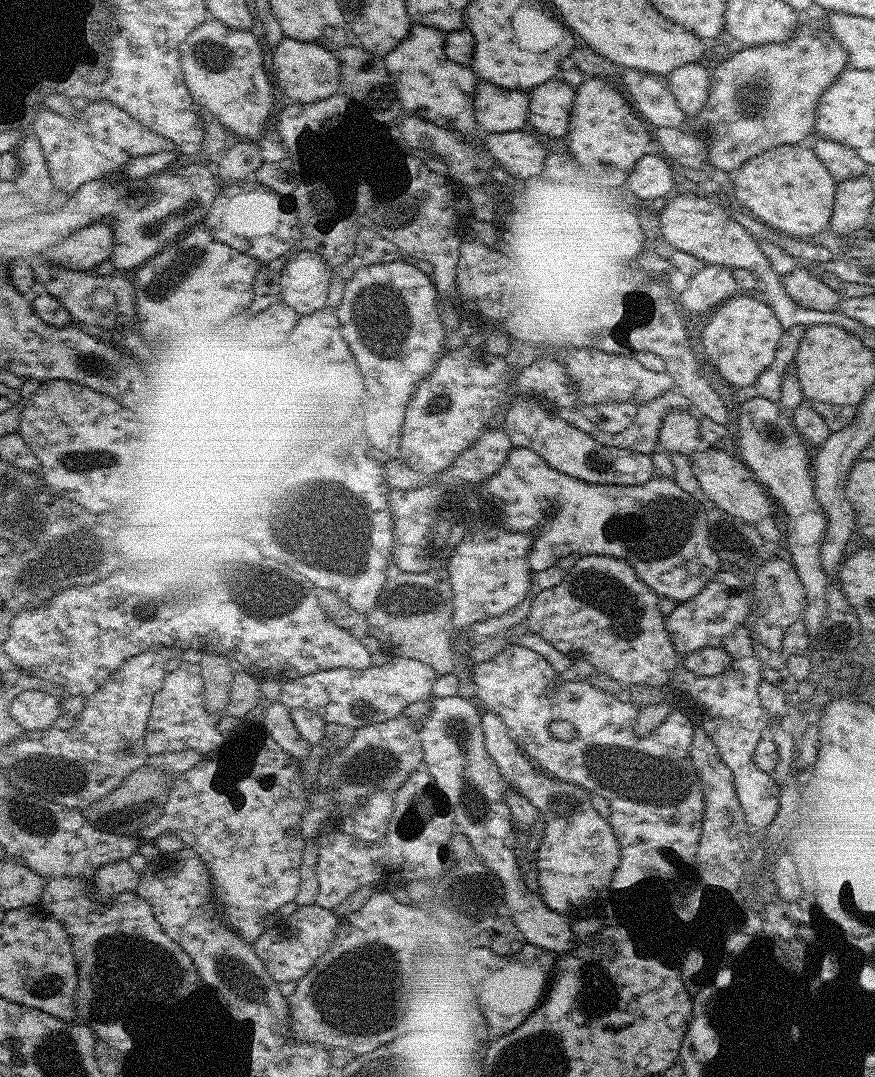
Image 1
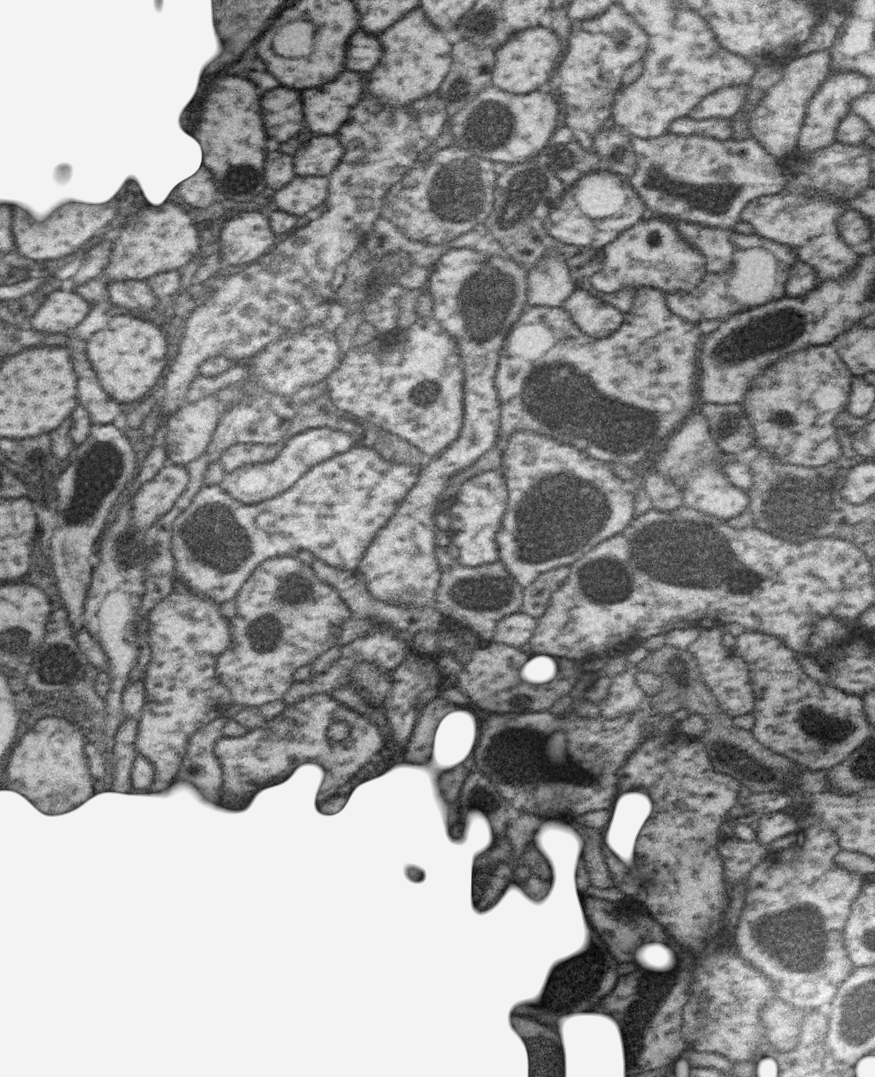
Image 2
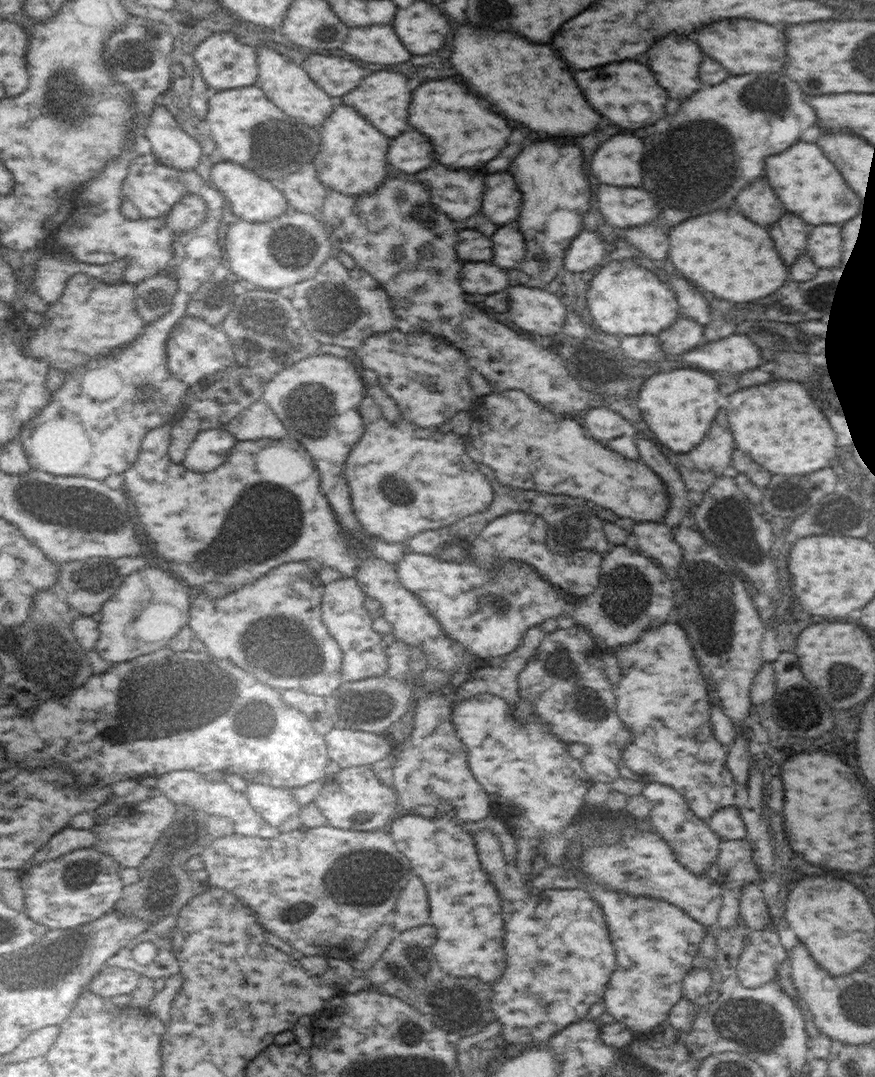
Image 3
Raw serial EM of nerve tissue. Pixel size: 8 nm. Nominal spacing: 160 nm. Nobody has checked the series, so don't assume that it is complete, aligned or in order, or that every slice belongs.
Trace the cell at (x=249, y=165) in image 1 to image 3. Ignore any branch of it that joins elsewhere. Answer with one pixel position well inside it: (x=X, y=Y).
(x=155, y=296)

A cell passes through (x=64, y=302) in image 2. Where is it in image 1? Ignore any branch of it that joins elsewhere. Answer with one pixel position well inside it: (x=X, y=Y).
(x=806, y=290)

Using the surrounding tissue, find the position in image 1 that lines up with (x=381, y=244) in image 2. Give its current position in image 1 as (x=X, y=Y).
(x=474, y=245)

